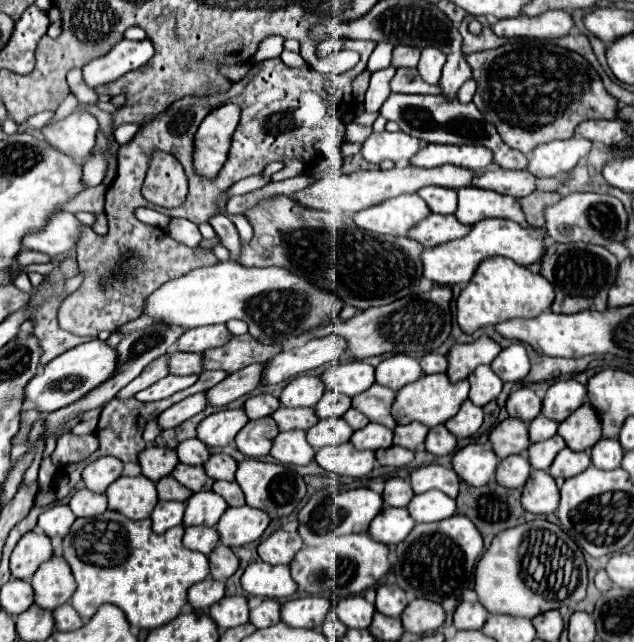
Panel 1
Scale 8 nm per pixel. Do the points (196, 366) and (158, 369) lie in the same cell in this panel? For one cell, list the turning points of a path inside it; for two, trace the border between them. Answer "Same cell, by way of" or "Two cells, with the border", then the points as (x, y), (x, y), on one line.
Two cells, with the border (169, 373), (169, 359), (170, 356), (173, 355), (173, 353), (176, 350)

